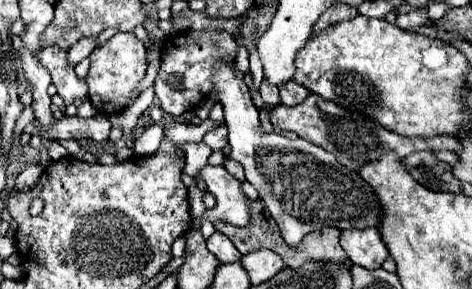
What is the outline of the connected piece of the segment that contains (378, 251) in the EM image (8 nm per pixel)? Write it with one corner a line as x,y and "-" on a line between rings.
347,229
341,231
341,247
353,265
377,269
389,257
389,251
379,235
379,229

